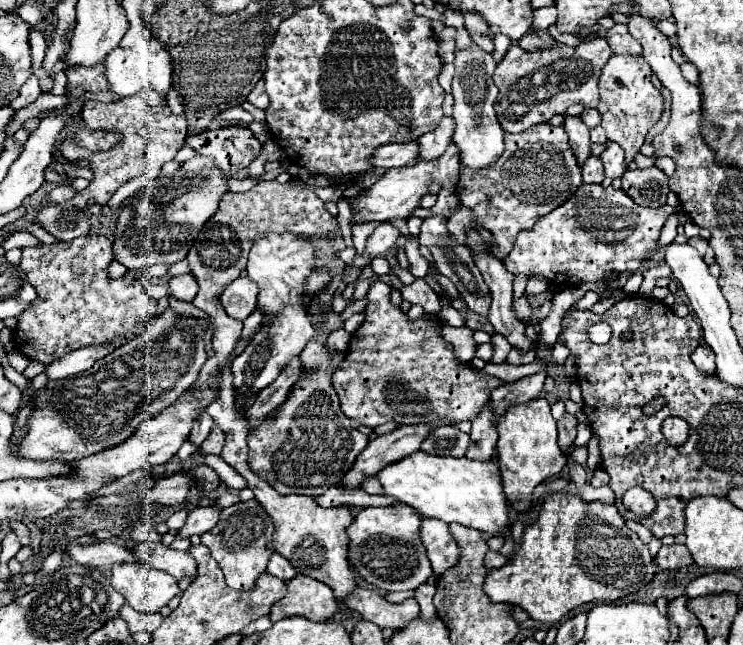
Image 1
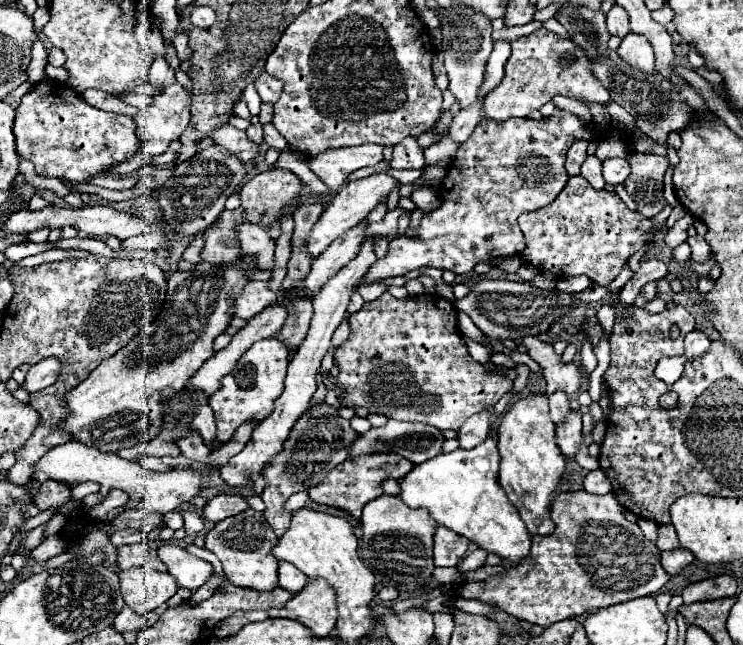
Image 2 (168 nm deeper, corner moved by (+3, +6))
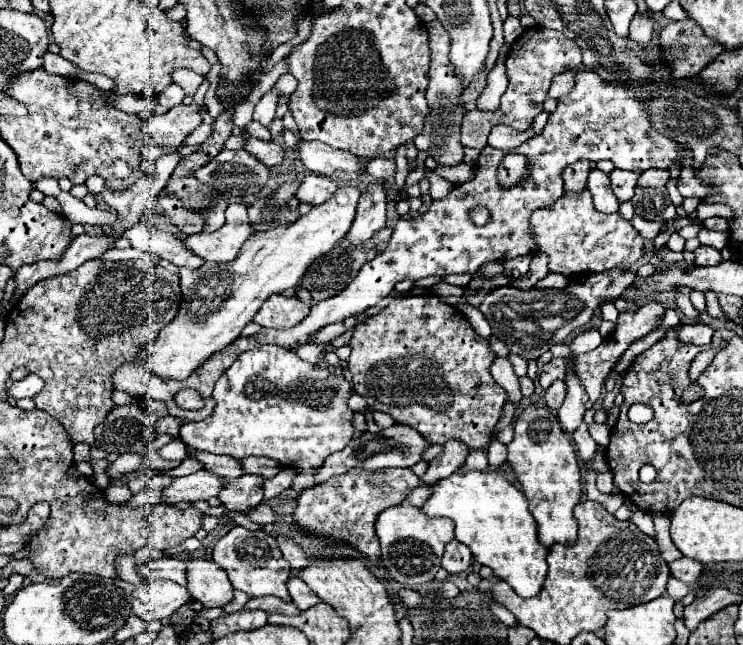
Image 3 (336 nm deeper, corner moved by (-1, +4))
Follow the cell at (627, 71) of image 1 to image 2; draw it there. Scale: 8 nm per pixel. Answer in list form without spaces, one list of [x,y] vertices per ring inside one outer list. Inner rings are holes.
[[[630,32],[622,40],[622,44],[618,48],[618,54],[622,56],[622,60],[640,68],[642,72],[652,72],[654,70],[654,50],[652,50],[650,42],[636,32]]]

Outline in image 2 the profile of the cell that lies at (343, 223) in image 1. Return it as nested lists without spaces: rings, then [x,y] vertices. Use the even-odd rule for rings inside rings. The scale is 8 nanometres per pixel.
[[[362,144],[352,148],[330,148],[318,156],[308,158],[308,168],[330,188],[338,190],[348,174],[364,166],[374,166],[382,162],[384,146]]]

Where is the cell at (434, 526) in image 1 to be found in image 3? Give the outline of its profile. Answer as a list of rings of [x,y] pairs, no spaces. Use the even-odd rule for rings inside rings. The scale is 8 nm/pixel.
[[[452,540],[450,544],[446,544],[444,556],[442,556],[442,568],[450,574],[458,574],[468,570],[472,564],[472,552],[466,544]]]

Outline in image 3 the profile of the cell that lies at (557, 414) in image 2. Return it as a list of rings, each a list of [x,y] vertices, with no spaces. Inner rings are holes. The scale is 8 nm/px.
[[[562,380],[554,382],[554,384],[546,390],[546,396],[544,396],[546,406],[548,406],[548,408],[554,408],[554,410],[558,410],[558,408],[562,406],[564,398],[566,398],[566,384],[564,384]]]

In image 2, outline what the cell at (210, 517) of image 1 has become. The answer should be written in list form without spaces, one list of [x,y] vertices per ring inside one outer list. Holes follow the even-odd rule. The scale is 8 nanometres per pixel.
[[[222,494],[222,496],[216,496],[212,498],[206,508],[202,510],[204,518],[212,524],[224,520],[224,518],[230,518],[230,516],[236,516],[240,512],[244,512],[248,506],[248,502],[242,498],[242,496],[230,496],[230,494]]]

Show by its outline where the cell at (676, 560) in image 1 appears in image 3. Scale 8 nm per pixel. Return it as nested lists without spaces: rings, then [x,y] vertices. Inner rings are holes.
[[[686,556],[670,562],[668,566],[670,566],[672,576],[678,578],[678,580],[682,580],[682,582],[686,582],[686,584],[696,582],[696,578],[698,578],[700,572],[702,572],[702,564],[696,562],[696,560],[692,560],[692,558],[686,558]]]

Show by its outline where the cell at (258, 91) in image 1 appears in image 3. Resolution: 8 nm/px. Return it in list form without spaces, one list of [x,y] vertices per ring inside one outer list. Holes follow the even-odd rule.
[[[282,74],[274,84],[274,88],[280,92],[280,96],[290,96],[296,90],[296,78],[290,74]]]

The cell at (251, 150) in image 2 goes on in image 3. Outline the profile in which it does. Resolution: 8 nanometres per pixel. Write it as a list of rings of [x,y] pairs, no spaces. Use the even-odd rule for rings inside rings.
[[[246,138],[244,148],[248,154],[258,158],[264,166],[276,166],[284,160],[284,148],[274,140],[258,140],[258,138]]]

